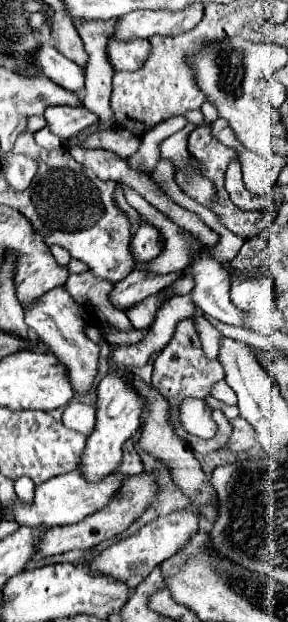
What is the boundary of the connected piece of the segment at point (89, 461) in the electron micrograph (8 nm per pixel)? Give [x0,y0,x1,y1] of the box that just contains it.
[80,295,194,481]

